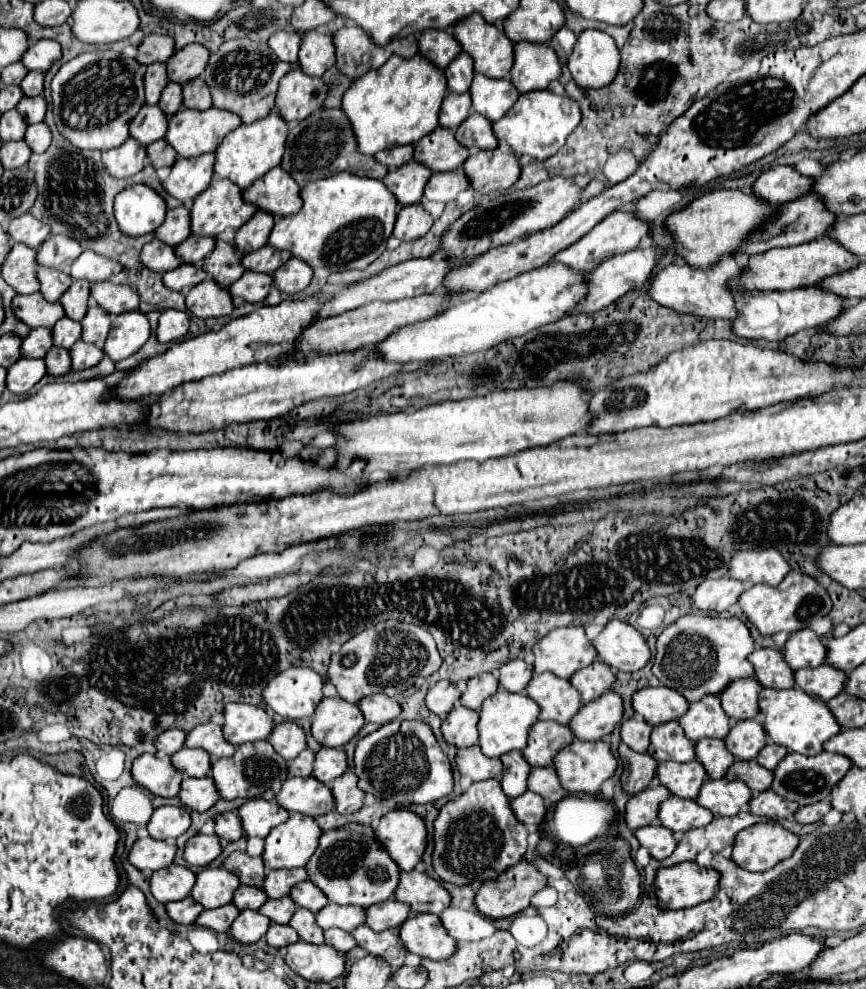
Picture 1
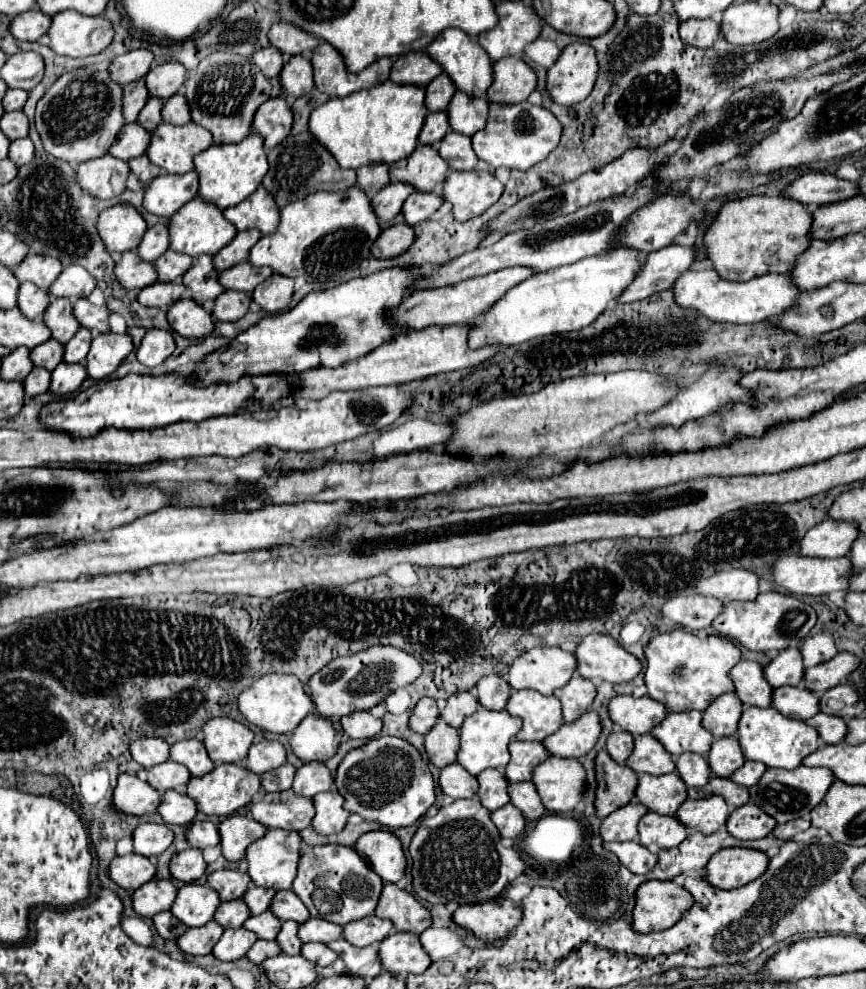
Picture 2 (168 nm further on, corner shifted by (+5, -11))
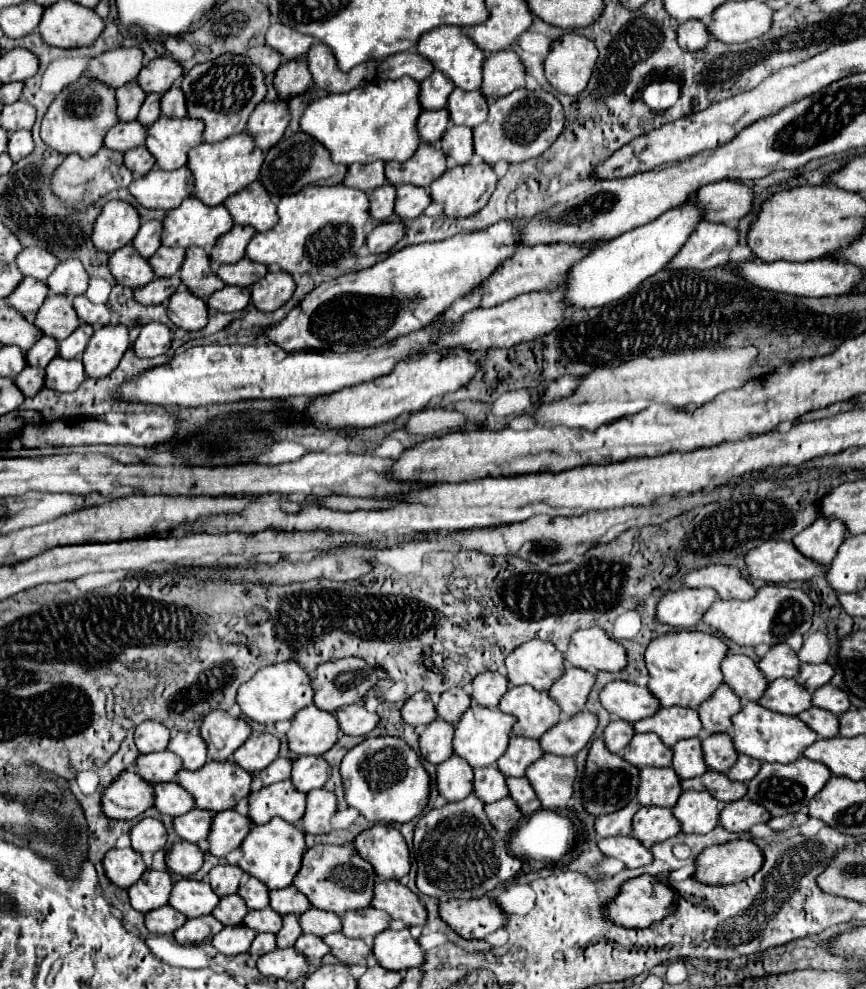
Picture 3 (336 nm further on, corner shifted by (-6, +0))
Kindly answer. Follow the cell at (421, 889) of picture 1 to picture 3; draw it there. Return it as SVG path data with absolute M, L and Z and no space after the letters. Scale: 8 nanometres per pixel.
M376 880L372 906L388 912L394 920L402 920L406 926L424 926L428 920L428 910L420 898L398 880Z

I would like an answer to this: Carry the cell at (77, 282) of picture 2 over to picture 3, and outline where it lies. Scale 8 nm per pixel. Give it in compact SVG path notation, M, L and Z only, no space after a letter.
M68 258L66 262L60 262L58 268L46 280L48 288L54 294L64 294L70 300L78 294L84 294L88 290L88 282L90 282L90 276L84 270L82 262L76 258Z

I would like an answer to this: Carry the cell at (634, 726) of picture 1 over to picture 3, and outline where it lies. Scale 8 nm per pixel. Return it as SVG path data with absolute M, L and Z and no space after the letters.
M612 720L606 728L606 746L610 752L614 754L622 754L624 748L630 744L634 736L634 728L630 722L624 722L624 720Z

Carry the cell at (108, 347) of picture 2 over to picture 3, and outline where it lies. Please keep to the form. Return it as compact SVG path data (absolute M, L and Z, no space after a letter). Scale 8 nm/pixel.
M108 324L104 328L98 328L82 354L86 374L90 378L108 376L120 364L120 358L124 356L128 346L130 332L124 324Z

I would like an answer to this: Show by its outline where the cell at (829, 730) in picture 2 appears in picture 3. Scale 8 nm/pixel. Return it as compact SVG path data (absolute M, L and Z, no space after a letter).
M812 706L810 710L802 712L798 718L804 720L814 732L818 732L820 738L834 738L840 732L840 716L836 716L828 710Z

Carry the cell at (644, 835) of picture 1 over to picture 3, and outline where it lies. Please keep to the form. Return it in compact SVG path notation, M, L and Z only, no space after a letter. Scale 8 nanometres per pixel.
M612 836L612 838L602 838L598 842L600 850L606 856L618 858L626 864L626 868L640 868L652 862L652 852L636 838L632 836Z

